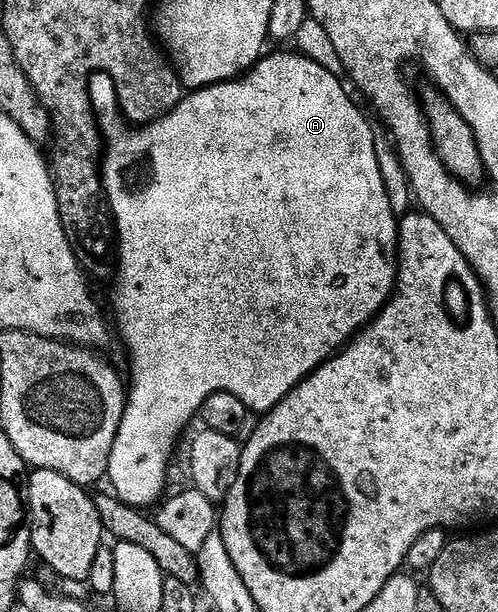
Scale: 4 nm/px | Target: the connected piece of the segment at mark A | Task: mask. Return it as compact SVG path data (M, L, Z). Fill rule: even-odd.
M280 49L277 55L271 55L271 53L265 54L255 67L229 82L215 83L212 87L201 87L193 90L191 93L185 94L184 98L180 100L180 104L170 114L163 115L161 119L156 119L150 124L137 126L135 129L126 122L117 104L116 86L112 78L106 73L97 71L95 75L91 75L88 79L88 96L92 102L92 109L96 112L103 142L106 144L102 151L102 178L106 202L112 212L112 218L116 225L118 259L120 255L120 276L117 277L116 288L112 291L112 311L116 314L114 327L115 330L116 327L120 330L120 339L124 342L125 349L128 350L128 363L132 366L132 387L130 383L126 391L124 416L118 425L118 433L114 437L114 449L110 453L110 465L108 466L106 479L107 482L112 482L113 488L111 487L111 490L116 498L121 503L125 503L127 507L148 509L146 507L150 506L151 503L156 505L161 502L164 495L162 494L164 491L164 478L168 475L168 462L172 459L172 449L176 445L176 438L179 437L182 427L186 426L194 417L199 416L200 406L204 404L206 397L210 397L219 391L225 391L226 393L234 393L234 397L238 397L238 401L246 404L249 412L267 413L273 411L307 375L311 375L317 367L321 367L333 355L337 354L341 348L351 343L355 339L356 334L364 330L371 323L375 315L388 304L389 299L392 298L393 291L396 290L396 270L400 267L400 225L396 210L390 205L390 197L386 193L386 185L382 181L382 169L378 169L378 153L374 153L372 123L370 119L367 119L356 108L355 101L348 96L349 88L347 86L344 88L340 84L342 82L341 76L334 73L326 73L326 69L322 69L322 65L314 65L314 61L310 61L295 50L284 50L288 49Z

